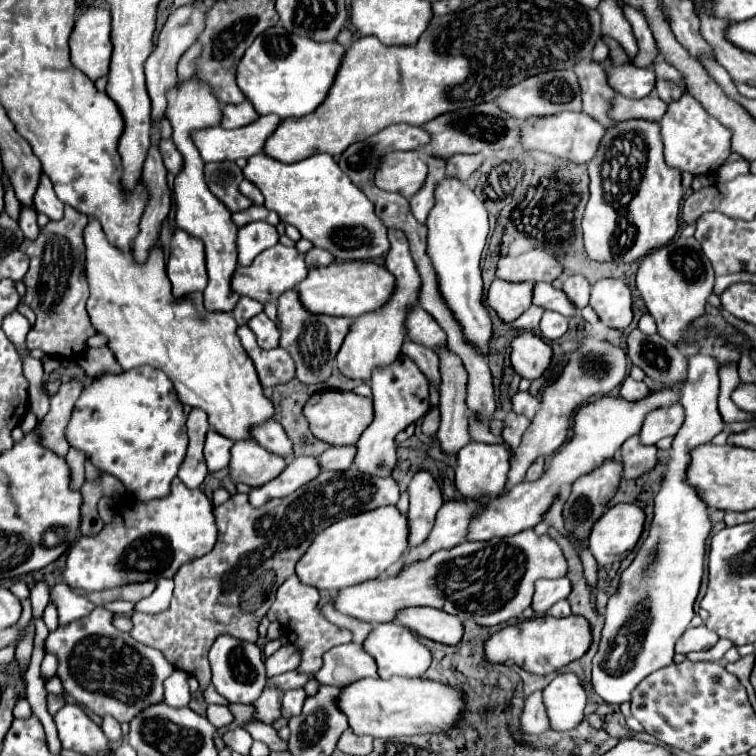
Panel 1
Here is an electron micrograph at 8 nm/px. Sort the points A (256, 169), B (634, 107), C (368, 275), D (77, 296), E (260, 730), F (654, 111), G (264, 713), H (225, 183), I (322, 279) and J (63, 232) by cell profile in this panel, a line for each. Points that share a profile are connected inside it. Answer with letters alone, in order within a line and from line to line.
A
B F
C I
D J
E
G
H

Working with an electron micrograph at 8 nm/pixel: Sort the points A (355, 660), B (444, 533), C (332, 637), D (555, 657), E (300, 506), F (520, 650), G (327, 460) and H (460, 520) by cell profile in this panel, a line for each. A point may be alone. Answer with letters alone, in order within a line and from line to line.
A
B H
C
D F
E
G

